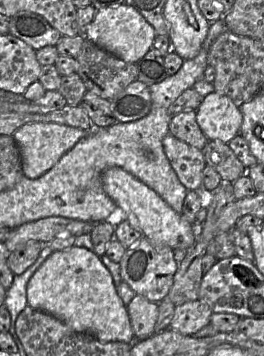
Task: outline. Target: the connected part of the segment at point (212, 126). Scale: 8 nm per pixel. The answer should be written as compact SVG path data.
M215 91L203 97L196 109L196 121L209 141L227 144L239 135L243 116L230 98Z

